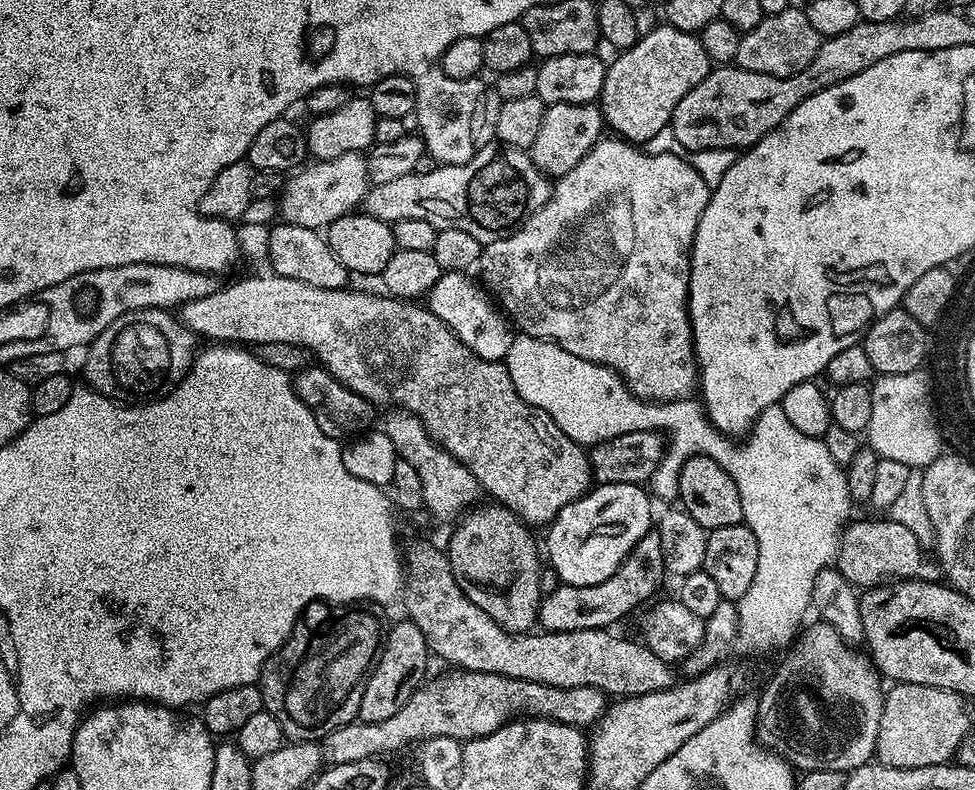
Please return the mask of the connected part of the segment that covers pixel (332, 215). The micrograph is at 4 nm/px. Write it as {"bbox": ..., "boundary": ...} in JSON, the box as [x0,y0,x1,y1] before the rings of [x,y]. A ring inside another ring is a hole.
{"bbox":[278,152,369,230],"boundary":[[[351,152],[342,154],[342,158],[316,160],[301,167],[285,183],[278,200],[278,212],[283,223],[324,230],[330,222],[342,218],[348,212],[357,211],[363,205],[369,187],[368,162],[361,153]]]}

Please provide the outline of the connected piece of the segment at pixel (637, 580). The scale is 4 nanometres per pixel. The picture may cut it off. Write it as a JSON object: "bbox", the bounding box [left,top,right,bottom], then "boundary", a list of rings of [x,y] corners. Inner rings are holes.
{"bbox":[538,546,660,632],"boundary":[[[645,546],[633,548],[628,559],[622,561],[618,570],[594,586],[570,586],[557,583],[552,593],[545,595],[538,609],[538,624],[545,632],[611,629],[619,620],[624,620],[639,604],[654,595],[660,580],[650,573],[658,568],[658,556]]]}

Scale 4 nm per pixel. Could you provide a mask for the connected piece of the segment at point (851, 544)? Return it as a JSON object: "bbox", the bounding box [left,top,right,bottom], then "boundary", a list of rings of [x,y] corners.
{"bbox":[834,520,938,590],"boundary":[[[856,520],[840,534],[840,549],[836,551],[834,567],[857,589],[867,590],[877,584],[893,580],[937,579],[938,564],[935,559],[924,557],[926,548],[919,544],[913,531],[906,530],[899,522],[883,520]]]}

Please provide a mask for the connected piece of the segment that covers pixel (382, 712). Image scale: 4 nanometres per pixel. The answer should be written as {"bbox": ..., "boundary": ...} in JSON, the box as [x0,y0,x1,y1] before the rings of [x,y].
{"bbox":[359,618,430,723],"boundary":[[[402,618],[397,624],[393,623],[384,638],[372,671],[368,673],[359,689],[359,719],[366,723],[378,723],[397,714],[416,689],[425,683],[426,677],[429,675],[429,673],[427,674],[428,658],[430,659],[430,651],[426,638],[423,637],[418,626],[409,618]]]}

